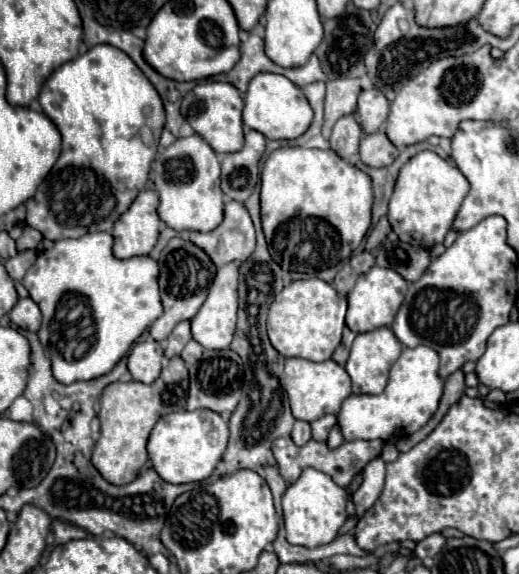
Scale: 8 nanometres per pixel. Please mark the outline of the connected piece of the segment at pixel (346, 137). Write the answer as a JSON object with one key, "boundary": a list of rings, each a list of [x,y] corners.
{"boundary":[[[346,115],[336,121],[332,135],[330,135],[330,149],[334,149],[340,157],[350,157],[358,151],[362,137],[362,127],[356,115]]]}

